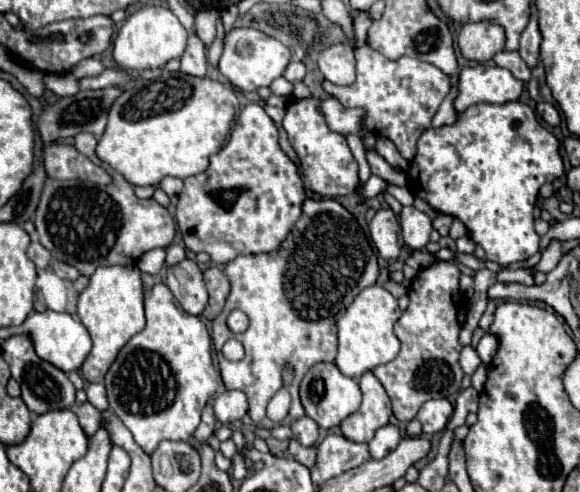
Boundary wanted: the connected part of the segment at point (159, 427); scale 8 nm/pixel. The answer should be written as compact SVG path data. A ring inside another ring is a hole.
M165 283L155 285L147 295L145 317L147 317L145 329L129 339L129 343L119 351L117 359L109 367L105 375L105 387L107 387L109 409L125 423L135 443L145 453L151 455L153 449L157 449L157 445L163 439L189 441L193 437L201 419L201 411L207 405L207 401L215 395L221 375L213 367L211 337L207 327L199 317L193 317L181 309L181 305L175 301L173 293Z

